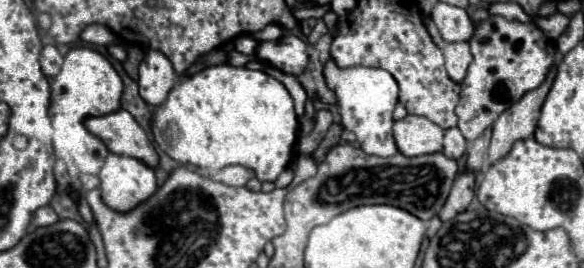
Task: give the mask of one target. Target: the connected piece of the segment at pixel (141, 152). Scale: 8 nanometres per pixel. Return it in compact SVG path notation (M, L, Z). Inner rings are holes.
M120 109L104 117L90 117L86 121L86 127L94 135L98 135L112 153L138 157L140 161L146 161L146 165L150 165L152 169L158 167L160 157L156 147L128 111Z

